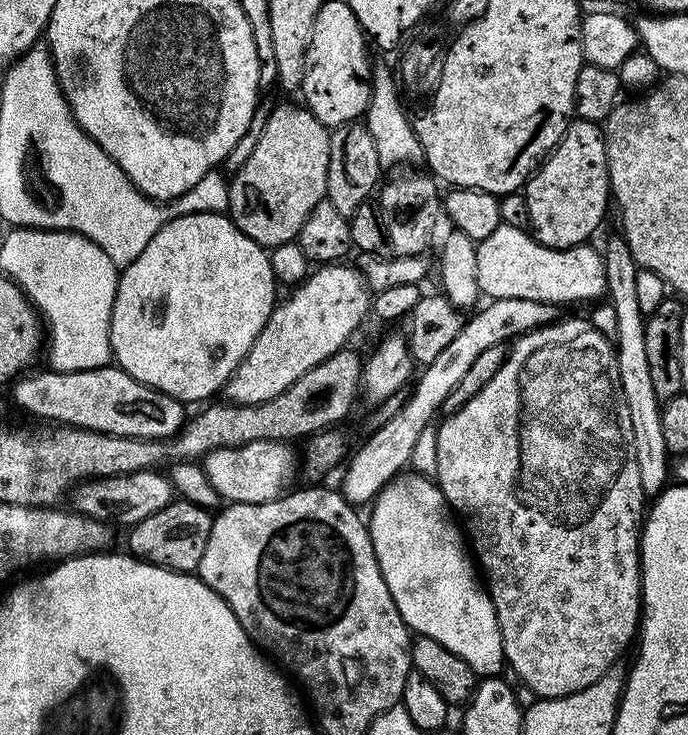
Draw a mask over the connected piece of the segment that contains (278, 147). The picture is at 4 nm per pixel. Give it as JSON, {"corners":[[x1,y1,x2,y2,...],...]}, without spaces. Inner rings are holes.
{"corners":[[282,104,269,111,257,149,229,181,229,219,268,250,295,241,311,210,327,195,331,133,307,107,298,106]]}

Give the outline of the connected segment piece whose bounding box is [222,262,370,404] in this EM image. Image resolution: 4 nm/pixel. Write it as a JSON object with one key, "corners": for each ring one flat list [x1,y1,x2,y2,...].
{"corners":[[337,262,309,271,307,276,289,291,292,293,277,303,266,326,262,326,258,338,254,338,254,346,250,346,246,358,242,358,234,374,224,383,222,396,225,401,234,404,270,402,270,398,278,398,278,394,294,386,294,382,298,382,302,374,326,362,326,358,330,358,349,343,348,339,359,330,364,315,369,315,370,289,359,271,355,267,347,268,346,265,347,263]]}

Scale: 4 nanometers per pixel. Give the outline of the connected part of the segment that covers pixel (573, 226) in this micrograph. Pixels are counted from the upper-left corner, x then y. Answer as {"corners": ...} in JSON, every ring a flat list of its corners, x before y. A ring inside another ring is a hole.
{"corners":[[573,119,564,136,544,158,544,163,532,173,523,189,528,207,528,223,531,235,548,248,572,248,591,241,596,227,604,220,604,211,610,208,608,186,608,159,601,125,589,120]]}

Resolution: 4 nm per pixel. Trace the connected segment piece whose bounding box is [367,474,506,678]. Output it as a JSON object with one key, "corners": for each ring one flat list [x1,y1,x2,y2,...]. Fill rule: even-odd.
{"corners":[[424,474,408,475,397,476,379,492,370,505,372,520,370,516,367,521,374,554,378,558,382,578,386,578,386,586,394,598,394,606,398,606,398,614,402,614,413,633,442,642,446,650,465,660,476,671,477,677,499,677,503,673,500,671,506,668,502,634,489,589,480,588,482,580,470,555,465,533,435,479]]}

